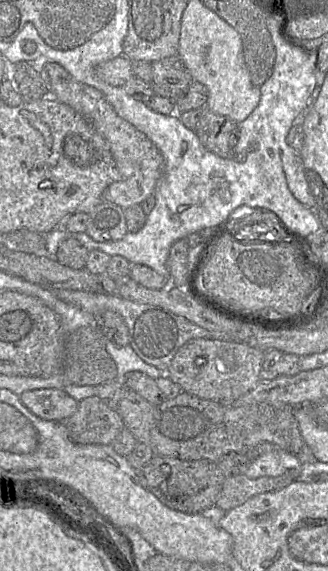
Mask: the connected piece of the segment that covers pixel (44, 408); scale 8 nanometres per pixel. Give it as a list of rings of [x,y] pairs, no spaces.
[[[34,389],[19,396],[30,412],[48,421],[65,421],[78,407],[78,401],[69,396],[64,389]]]

